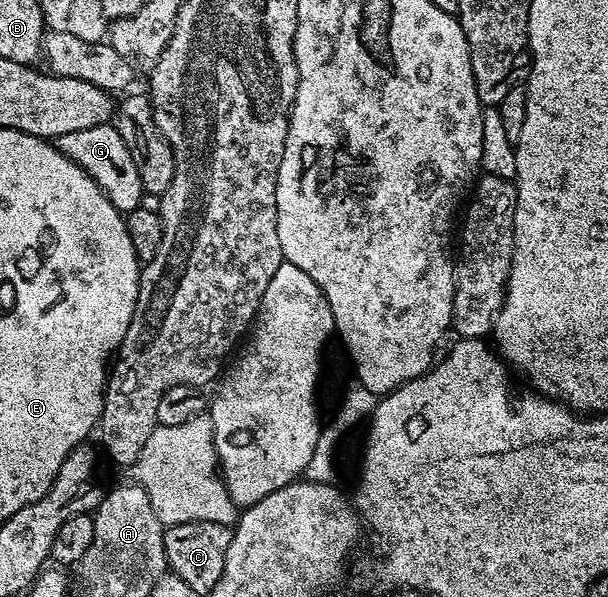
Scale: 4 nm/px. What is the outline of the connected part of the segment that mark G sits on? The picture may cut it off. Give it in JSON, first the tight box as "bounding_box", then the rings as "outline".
{"bounding_box":[56,123,144,213],"outline":[[[110,123],[92,129],[80,129],[77,133],[64,133],[57,139],[56,146],[64,157],[71,159],[88,177],[94,179],[117,211],[129,213],[143,206],[144,192],[136,161],[132,161],[132,153],[128,153],[124,137],[120,137],[118,130]]]}

